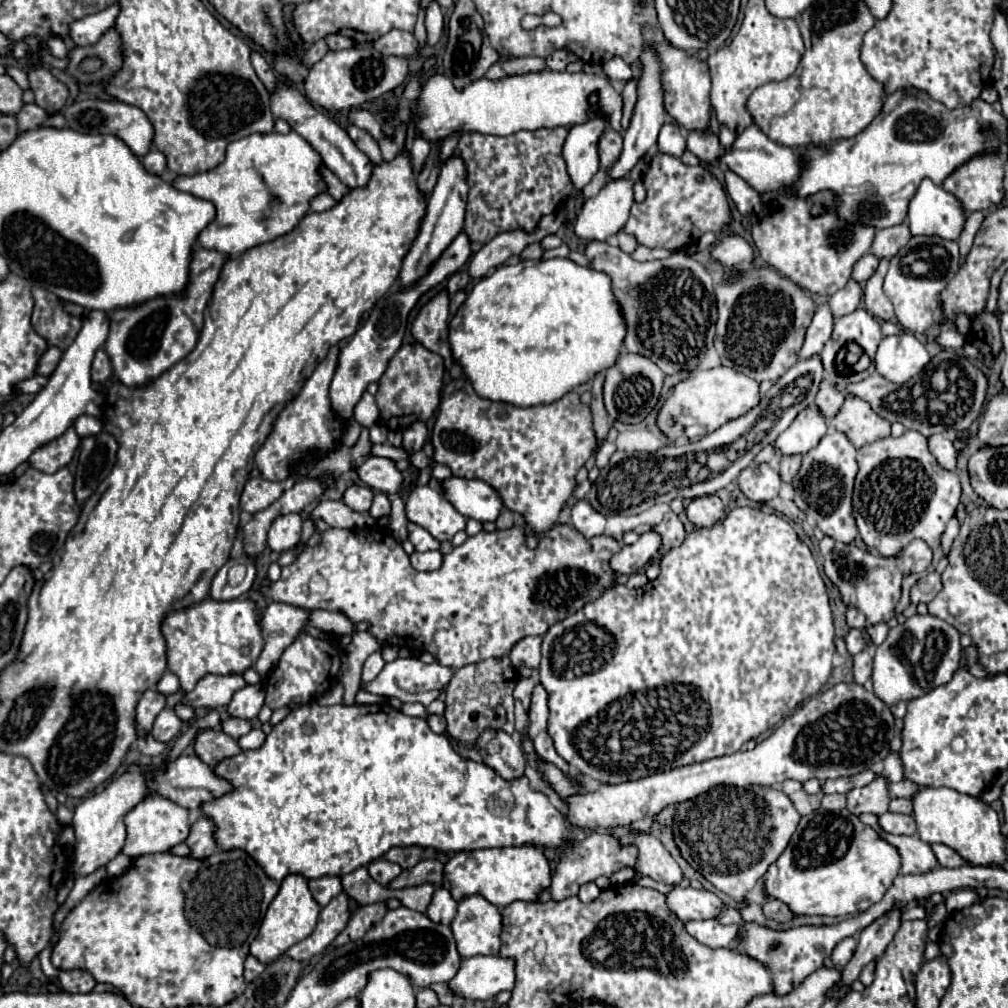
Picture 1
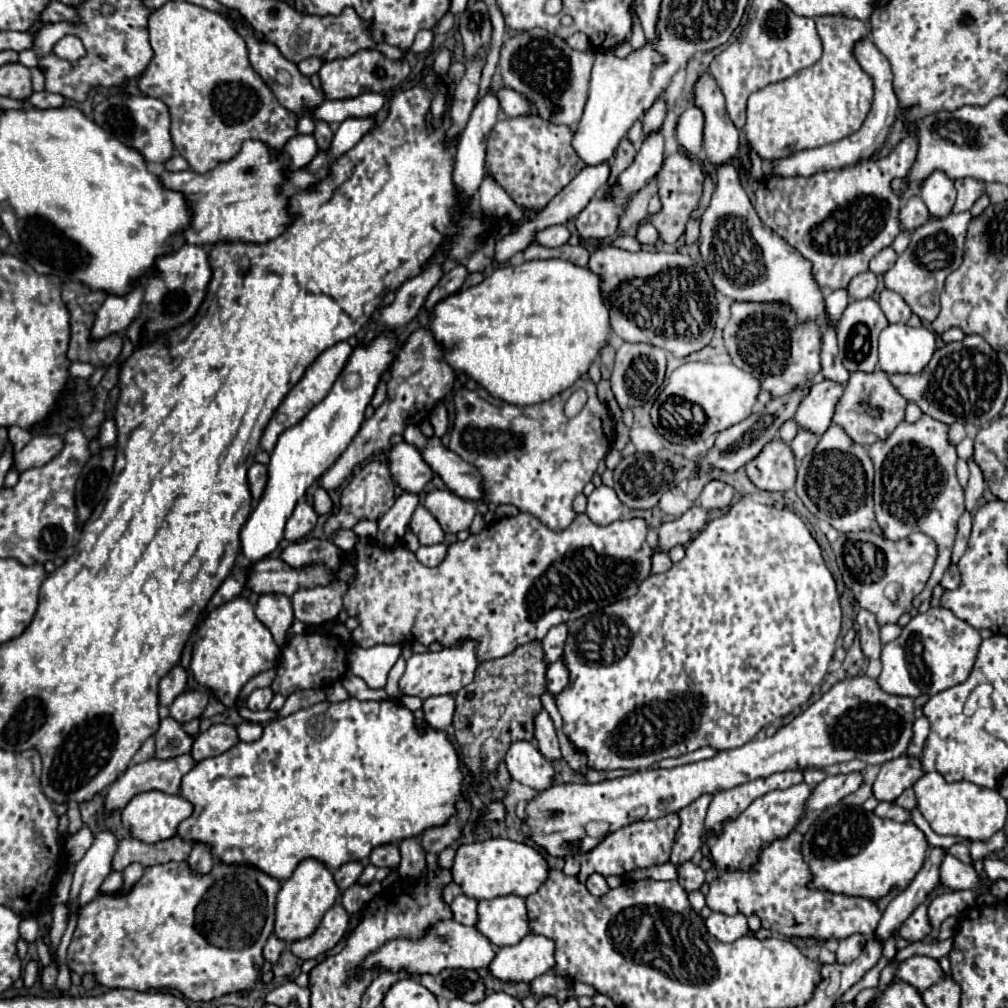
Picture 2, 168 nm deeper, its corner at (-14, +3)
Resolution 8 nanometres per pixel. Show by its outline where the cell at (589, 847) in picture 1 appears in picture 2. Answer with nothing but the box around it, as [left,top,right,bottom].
[577,813,679,883]

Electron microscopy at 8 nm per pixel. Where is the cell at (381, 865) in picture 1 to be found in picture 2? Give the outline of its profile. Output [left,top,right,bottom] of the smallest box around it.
[369,845,401,869]

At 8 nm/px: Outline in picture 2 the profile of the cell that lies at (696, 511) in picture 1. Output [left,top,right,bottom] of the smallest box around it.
[699,481,733,511]

